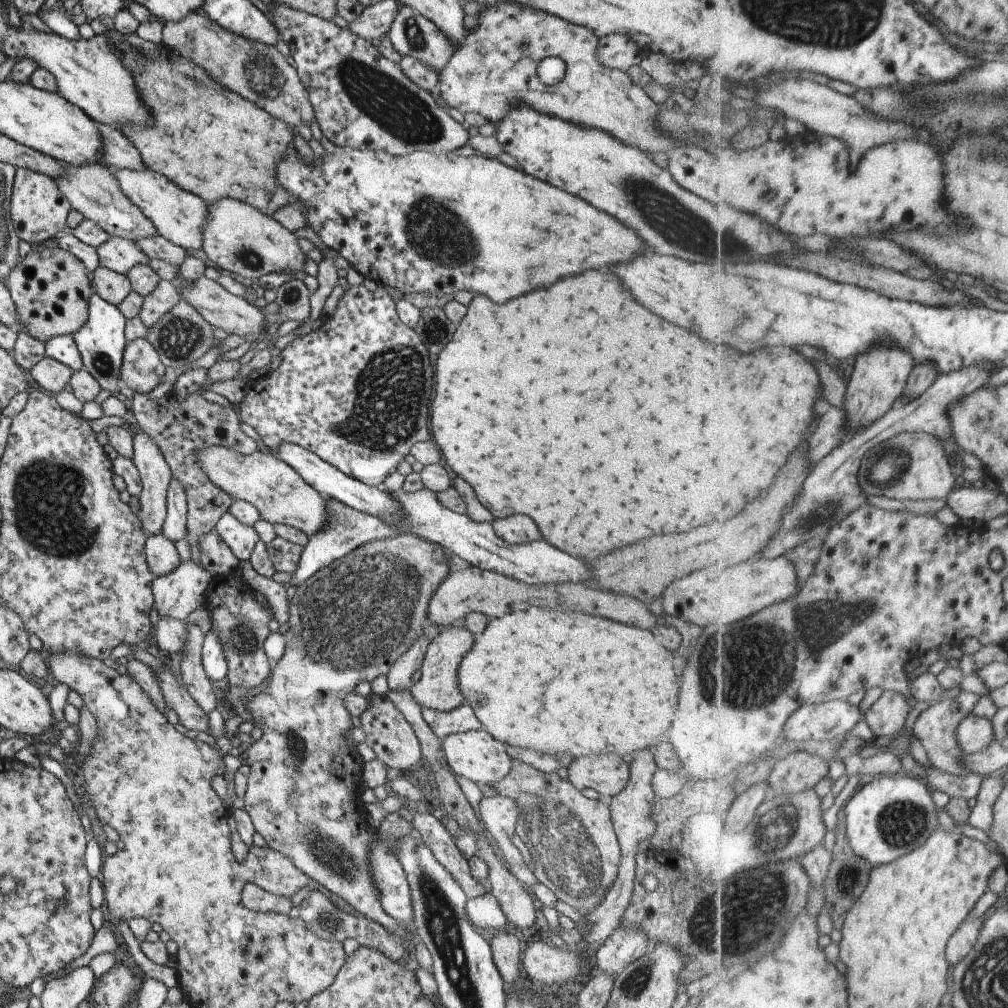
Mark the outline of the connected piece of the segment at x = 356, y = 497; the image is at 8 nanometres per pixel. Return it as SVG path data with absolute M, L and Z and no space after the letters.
M281 443L271 454L288 464L303 479L303 482L306 482L324 498L341 501L359 512L381 517L388 523L396 523L400 519L400 509L396 501L392 499L387 490L382 489L382 486L368 487L354 478L345 476L309 449L305 450L293 443Z

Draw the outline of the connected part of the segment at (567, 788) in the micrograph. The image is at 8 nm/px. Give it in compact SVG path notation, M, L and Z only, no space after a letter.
M510 758L509 772L491 787L498 795L517 801L523 820L519 826L523 826L523 842L531 850L537 882L581 914L593 909L614 881L620 859L607 800L585 797L555 772L537 771L517 758Z

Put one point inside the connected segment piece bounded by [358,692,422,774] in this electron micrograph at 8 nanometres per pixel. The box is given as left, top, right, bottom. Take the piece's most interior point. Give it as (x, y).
(392, 739)

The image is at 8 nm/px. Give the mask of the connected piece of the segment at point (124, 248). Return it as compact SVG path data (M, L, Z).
M109 237L95 250L99 265L122 275L135 265L147 265L151 260L132 240L119 237Z

